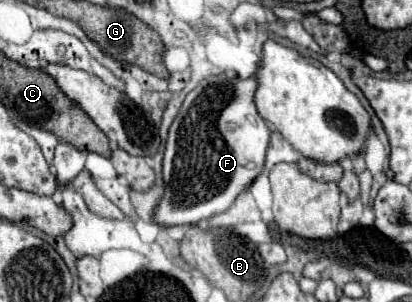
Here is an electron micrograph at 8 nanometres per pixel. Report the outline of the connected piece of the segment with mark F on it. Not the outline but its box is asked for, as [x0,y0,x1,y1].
[155,75,271,225]

